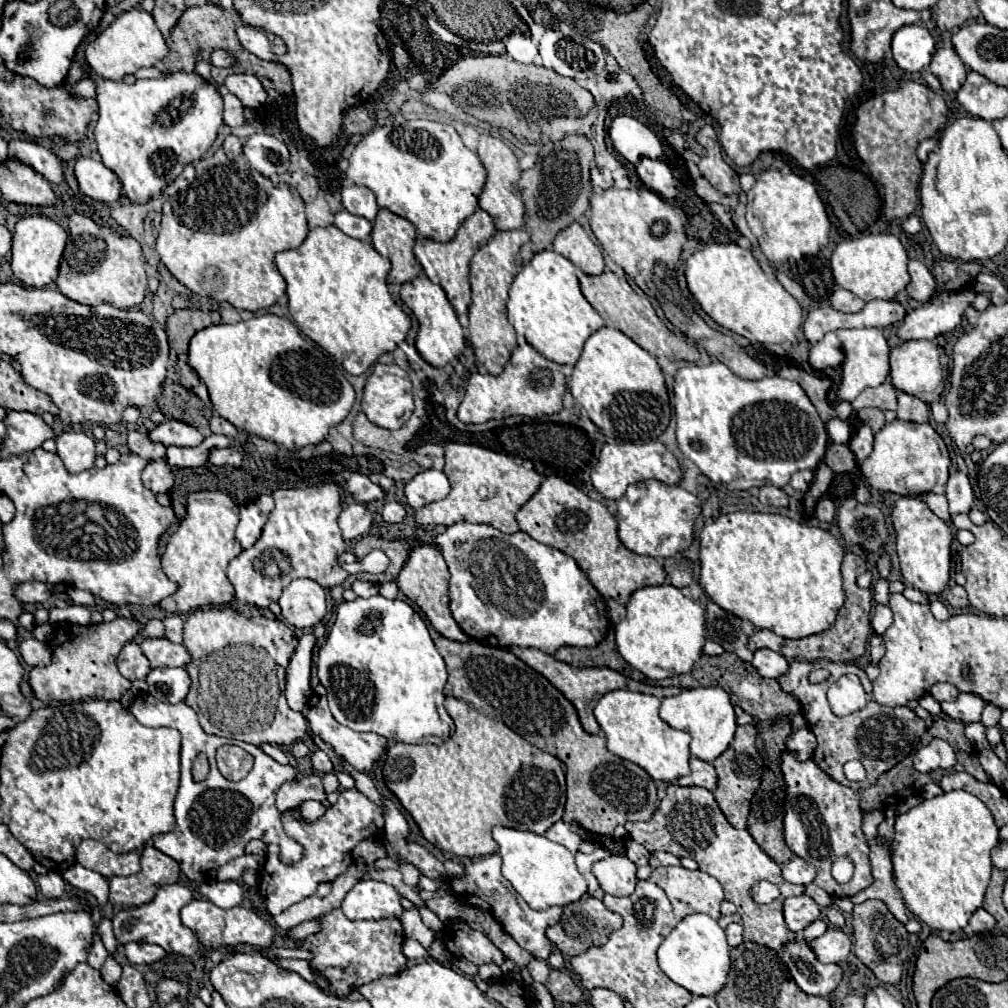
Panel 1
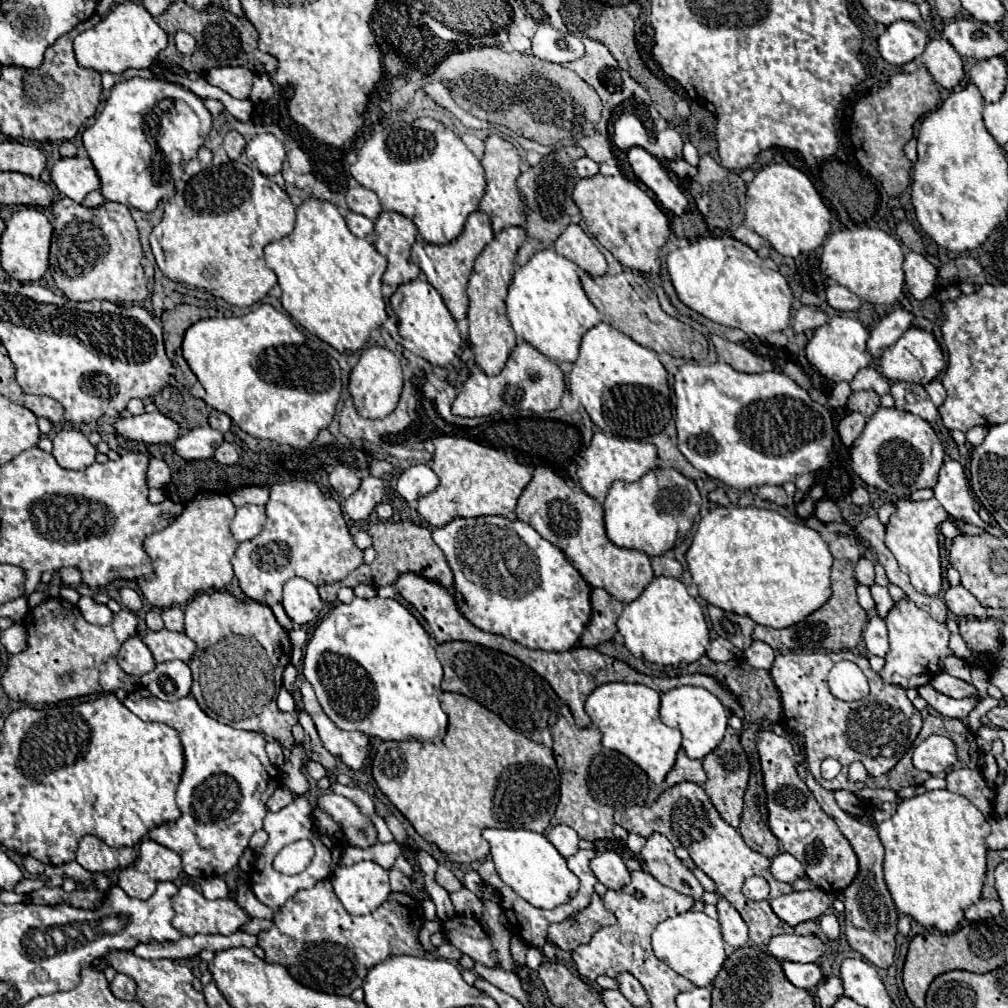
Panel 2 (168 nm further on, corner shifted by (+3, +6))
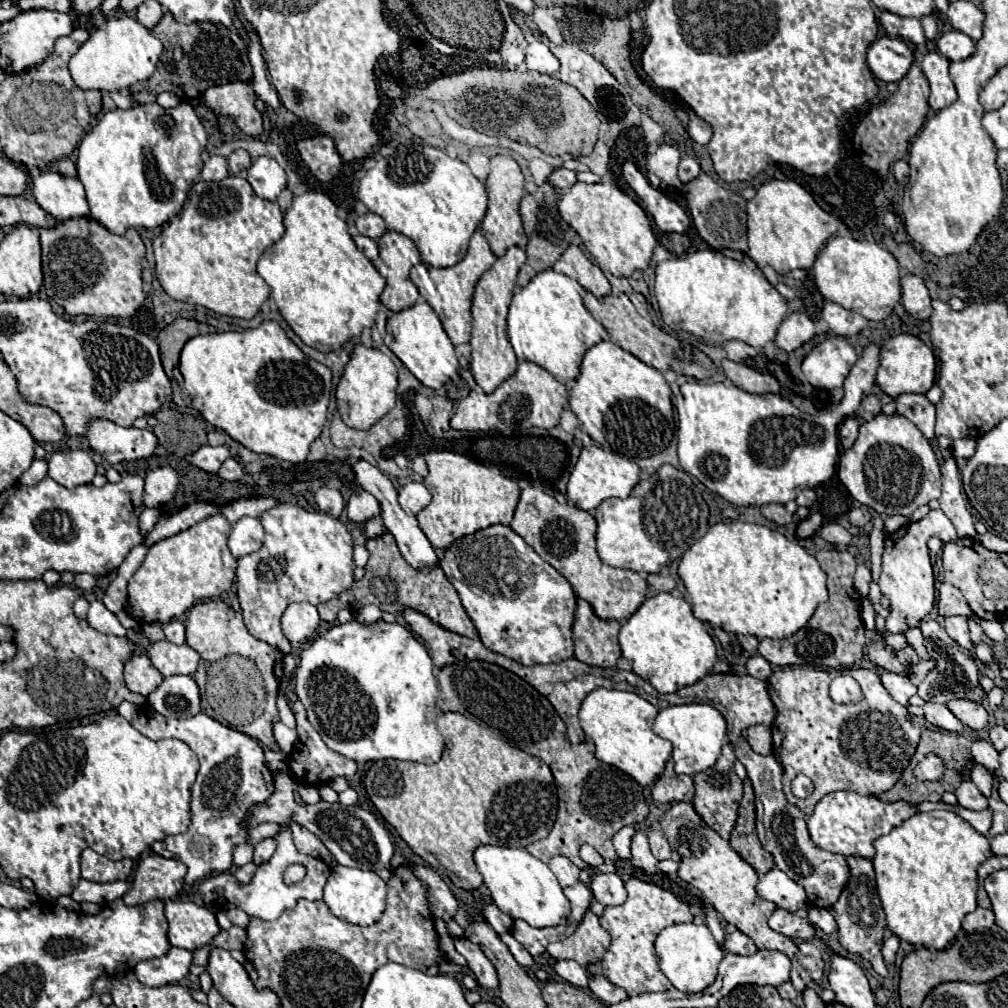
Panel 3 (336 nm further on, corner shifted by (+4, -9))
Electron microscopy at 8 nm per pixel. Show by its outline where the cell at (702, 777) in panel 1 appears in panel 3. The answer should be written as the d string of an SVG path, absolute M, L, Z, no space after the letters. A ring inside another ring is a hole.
M666 761L664 771L658 775L658 779L650 785L654 801L660 803L672 803L672 801L692 801L694 795L694 783L688 775L676 775L672 769L672 761Z

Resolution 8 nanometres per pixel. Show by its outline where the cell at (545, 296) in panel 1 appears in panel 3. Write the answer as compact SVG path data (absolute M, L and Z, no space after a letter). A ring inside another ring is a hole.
M546 269L514 293L508 315L508 337L516 355L540 365L562 383L578 377L582 357L592 345L610 339L608 331L582 305L578 289L574 279Z

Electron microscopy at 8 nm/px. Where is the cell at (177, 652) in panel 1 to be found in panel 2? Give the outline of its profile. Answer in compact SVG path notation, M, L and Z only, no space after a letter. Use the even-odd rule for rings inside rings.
M163 628L159 632L147 632L141 640L151 650L155 662L167 662L175 658L187 662L195 652L193 640L189 640L183 632L171 632Z

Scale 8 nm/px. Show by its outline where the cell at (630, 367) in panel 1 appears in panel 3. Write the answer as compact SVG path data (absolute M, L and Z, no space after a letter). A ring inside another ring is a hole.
M612 341L590 347L584 355L580 375L570 391L570 409L582 421L586 433L604 449L628 459L652 457L664 451L674 435L674 411L670 387L664 375L636 359Z

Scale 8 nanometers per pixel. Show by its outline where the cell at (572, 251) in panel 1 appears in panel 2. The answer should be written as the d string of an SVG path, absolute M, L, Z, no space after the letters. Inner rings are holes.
M569 224L567 230L555 240L555 252L575 262L581 270L591 276L601 276L607 272L605 256L593 244L593 240L583 232L579 224Z

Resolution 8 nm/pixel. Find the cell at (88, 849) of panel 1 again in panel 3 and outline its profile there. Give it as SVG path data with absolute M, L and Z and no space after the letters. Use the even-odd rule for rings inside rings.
M92 849L82 851L82 877L86 881L106 883L116 879L128 879L130 873L132 873L132 859L110 861Z

